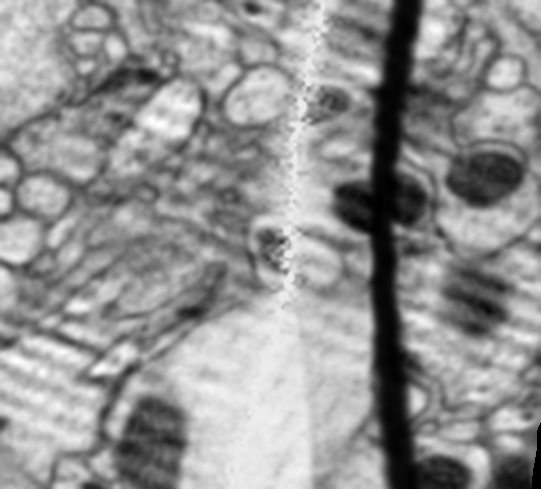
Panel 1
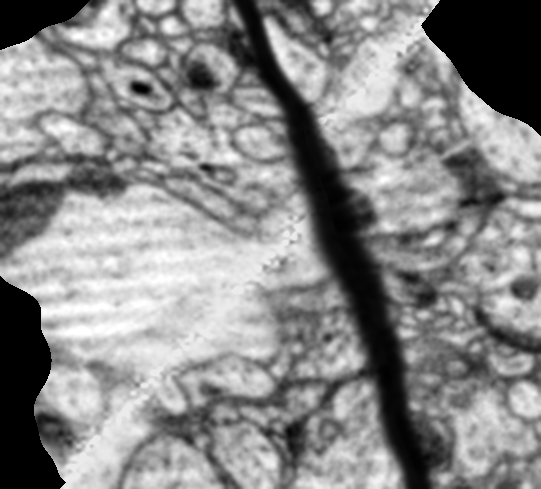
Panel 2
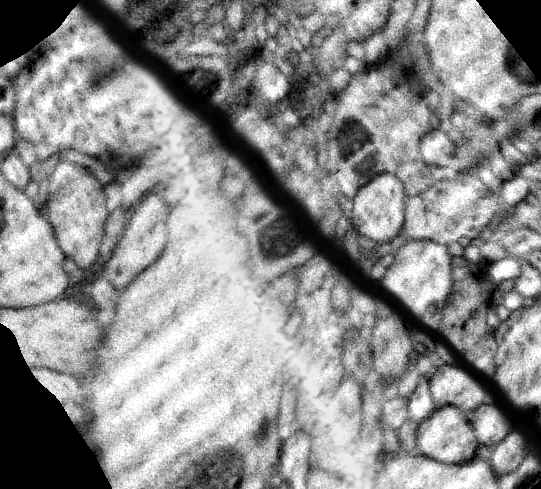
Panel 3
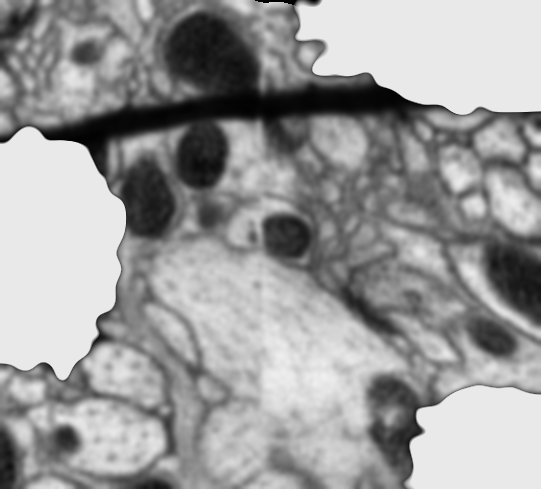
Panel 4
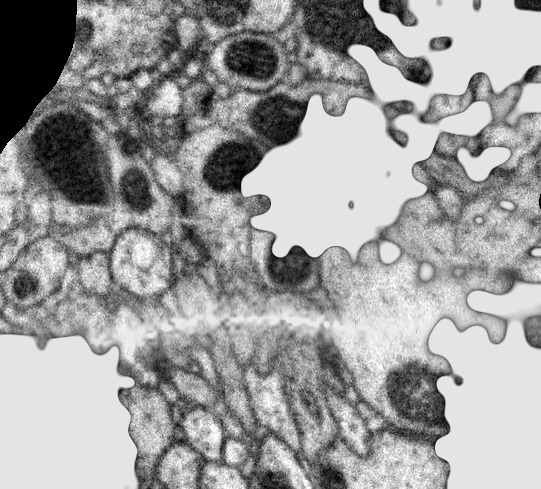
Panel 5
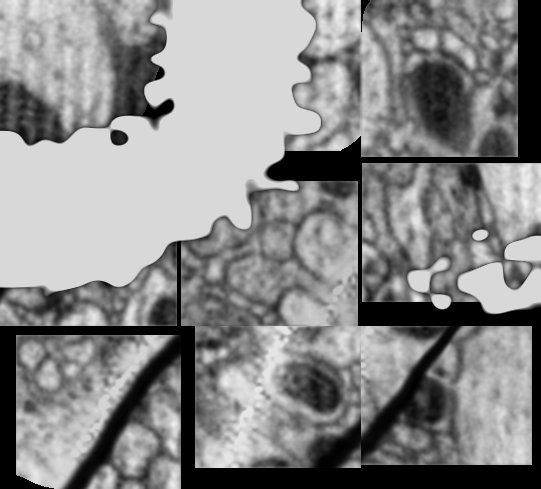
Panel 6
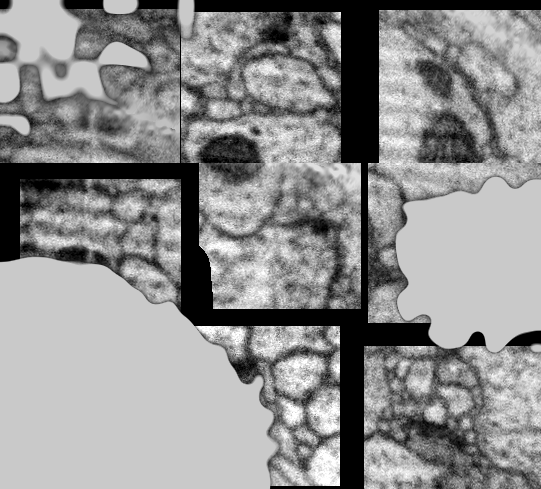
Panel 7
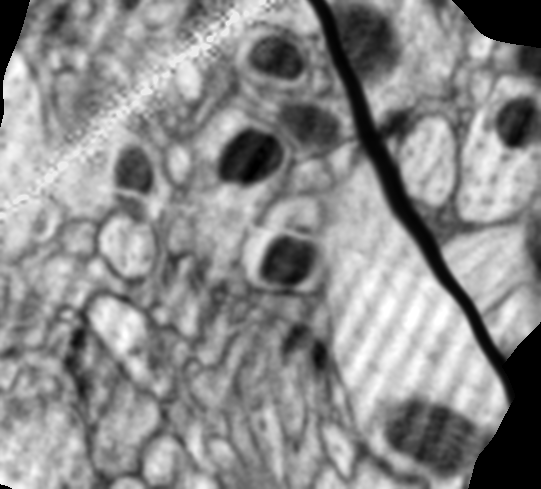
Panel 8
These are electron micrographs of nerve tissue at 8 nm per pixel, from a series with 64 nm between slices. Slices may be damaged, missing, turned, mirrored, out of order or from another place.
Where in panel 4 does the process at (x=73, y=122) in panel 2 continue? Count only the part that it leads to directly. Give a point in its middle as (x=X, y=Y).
(x=433, y=343)

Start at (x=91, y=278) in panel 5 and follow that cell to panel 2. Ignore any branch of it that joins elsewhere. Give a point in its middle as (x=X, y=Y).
(x=352, y=142)

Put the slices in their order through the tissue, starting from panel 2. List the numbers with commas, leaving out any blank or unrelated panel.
2, 7, 3, 1, 8, 6, 5, 4

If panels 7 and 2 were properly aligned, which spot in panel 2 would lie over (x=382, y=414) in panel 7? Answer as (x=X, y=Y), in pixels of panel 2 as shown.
(x=351, y=53)

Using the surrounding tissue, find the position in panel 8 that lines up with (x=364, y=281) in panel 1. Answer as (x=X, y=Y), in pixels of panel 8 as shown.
(x=328, y=181)

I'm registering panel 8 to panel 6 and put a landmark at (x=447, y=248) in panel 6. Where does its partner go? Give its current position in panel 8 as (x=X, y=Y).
(x=298, y=432)

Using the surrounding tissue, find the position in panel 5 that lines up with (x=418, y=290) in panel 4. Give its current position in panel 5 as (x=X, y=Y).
(x=299, y=402)

